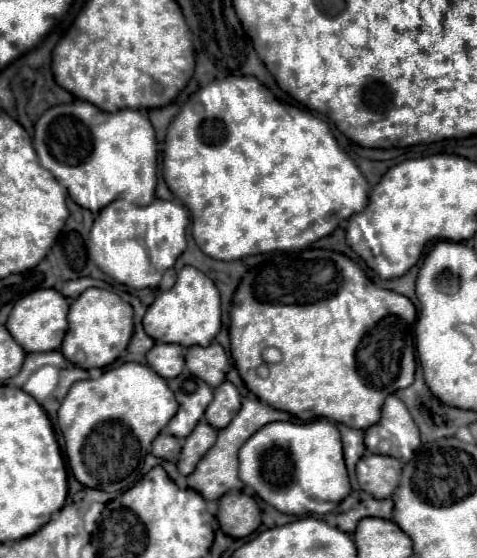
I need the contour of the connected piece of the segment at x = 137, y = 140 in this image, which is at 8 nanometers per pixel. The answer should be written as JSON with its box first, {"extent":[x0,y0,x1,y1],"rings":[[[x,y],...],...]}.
{"extent":[33,100,157,212],"rings":[[[83,100],[61,104],[39,118],[33,146],[41,166],[67,188],[81,208],[99,212],[119,196],[147,206],[155,198],[157,142],[153,126],[141,110],[125,108],[109,114]]]}

